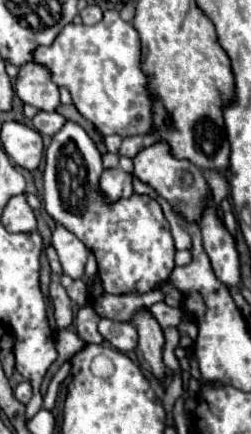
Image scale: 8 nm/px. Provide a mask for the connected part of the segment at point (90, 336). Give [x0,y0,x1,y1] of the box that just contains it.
[75,305,103,343]

